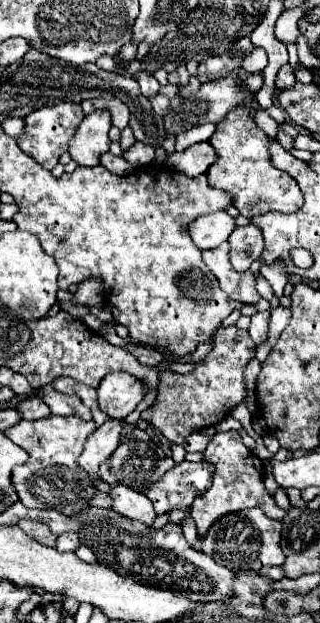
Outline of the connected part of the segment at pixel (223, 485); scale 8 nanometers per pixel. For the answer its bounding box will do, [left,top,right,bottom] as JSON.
[191,431,287,537]

